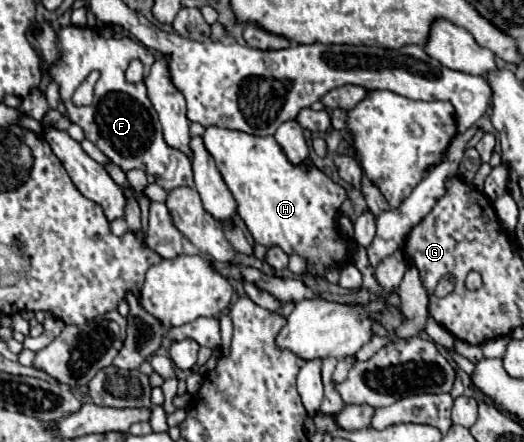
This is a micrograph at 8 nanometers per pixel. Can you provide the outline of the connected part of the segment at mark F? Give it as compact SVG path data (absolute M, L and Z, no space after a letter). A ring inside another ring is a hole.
M67 25L59 35L59 47L61 47L61 59L51 65L49 75L53 81L61 87L61 99L67 105L69 119L83 127L85 139L93 141L113 163L117 163L123 171L131 169L143 169L145 173L151 173L155 177L161 177L167 169L171 169L171 189L175 187L193 187L193 171L191 171L191 159L179 151L171 149L165 139L159 125L159 117L147 97L145 83L127 83L125 81L125 69L131 59L141 59L145 71L149 73L155 55L141 45L139 41L131 37L103 37L91 27L77 27ZM93 71L101 71L101 77L95 83L95 99L87 107L75 107L71 103L71 97L75 89L85 81L85 77Z

